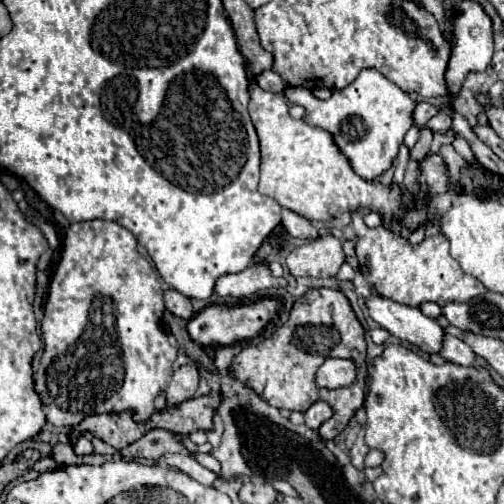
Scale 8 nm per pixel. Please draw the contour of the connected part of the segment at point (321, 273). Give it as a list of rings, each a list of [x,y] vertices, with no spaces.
[[[327,235],[293,249],[287,257],[287,267],[295,277],[335,277],[343,261],[339,239]]]

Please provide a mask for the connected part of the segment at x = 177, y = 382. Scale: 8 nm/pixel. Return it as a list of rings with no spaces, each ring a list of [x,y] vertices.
[[[191,365],[179,367],[173,373],[173,379],[169,381],[169,385],[165,387],[167,407],[175,407],[175,405],[191,399],[195,389],[197,389],[197,385],[199,385],[199,371],[197,371],[197,367],[191,367]]]

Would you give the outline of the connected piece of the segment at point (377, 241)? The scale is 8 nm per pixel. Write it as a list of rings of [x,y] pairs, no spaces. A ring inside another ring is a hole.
[[[361,215],[353,217],[353,229],[357,233],[357,257],[361,267],[367,265],[367,269],[361,269],[369,285],[377,289],[381,297],[393,299],[403,305],[417,307],[423,301],[435,301],[437,305],[445,305],[447,301],[469,301],[477,295],[487,293],[487,287],[477,279],[469,277],[459,263],[449,255],[449,241],[443,235],[431,237],[417,247],[411,247],[407,239],[401,235],[395,235],[387,227],[379,225],[375,229],[369,229],[363,223]]]

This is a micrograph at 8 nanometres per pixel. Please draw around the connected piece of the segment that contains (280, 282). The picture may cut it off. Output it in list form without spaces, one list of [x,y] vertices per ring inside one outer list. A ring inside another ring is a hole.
[[[257,263],[249,265],[241,273],[219,277],[219,281],[215,283],[215,293],[221,297],[241,299],[241,297],[251,297],[253,293],[267,287],[285,287],[285,283],[287,281],[283,277],[271,275],[269,263]]]

